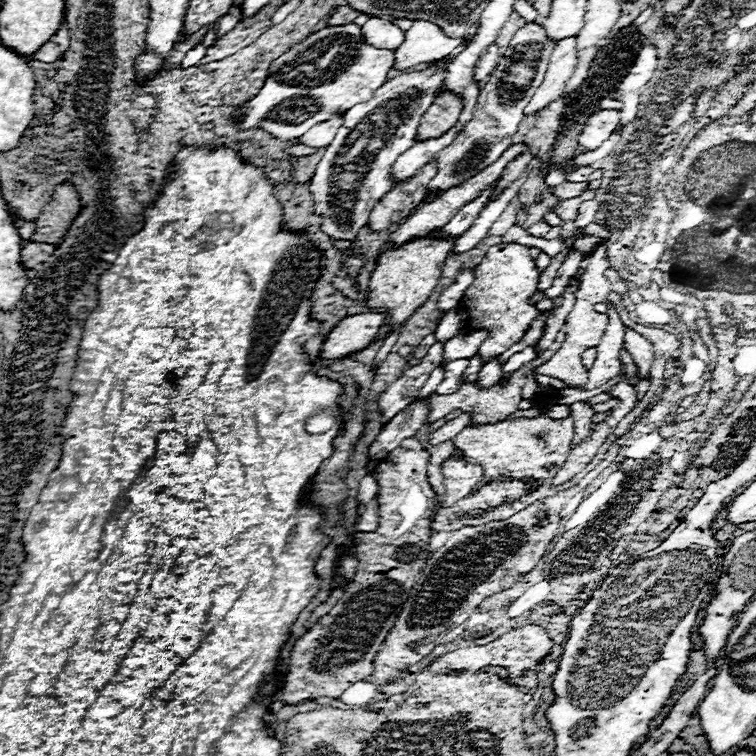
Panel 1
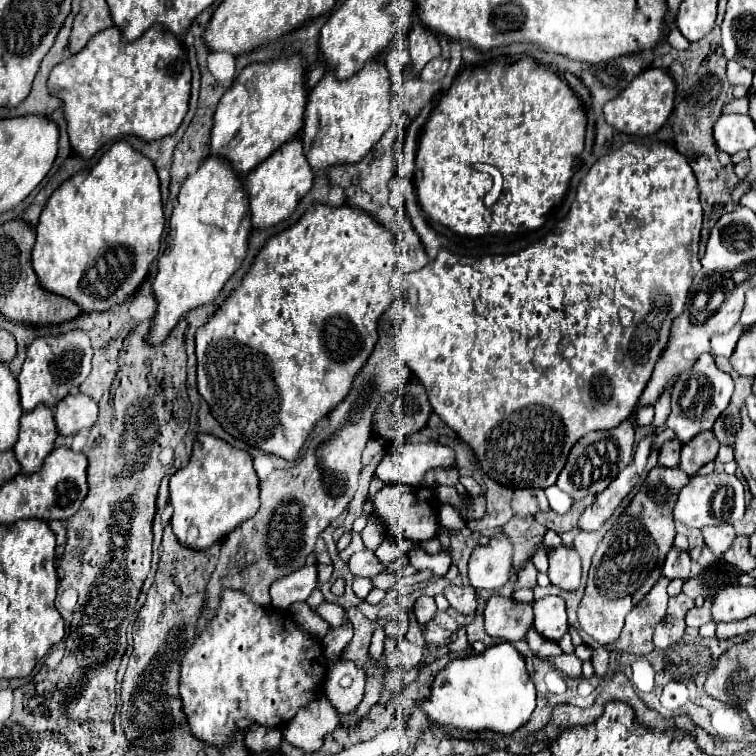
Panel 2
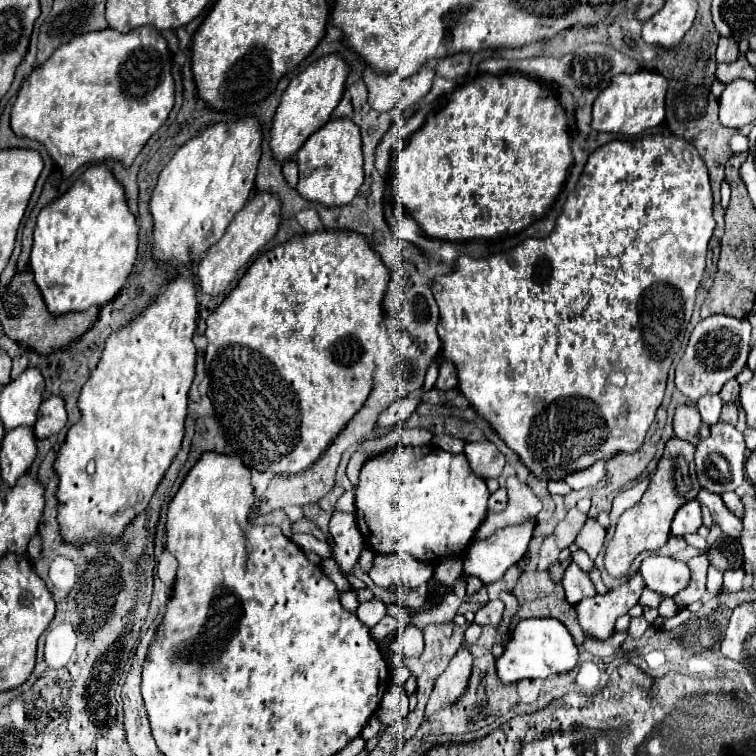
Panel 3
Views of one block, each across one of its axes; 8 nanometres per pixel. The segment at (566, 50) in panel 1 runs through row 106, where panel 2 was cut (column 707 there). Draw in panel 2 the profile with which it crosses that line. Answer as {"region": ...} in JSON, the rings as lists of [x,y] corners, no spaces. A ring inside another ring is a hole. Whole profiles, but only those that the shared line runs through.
{"region":[[[724,524],[724,526],[706,526],[706,528],[702,528],[702,532],[704,532],[706,546],[716,556],[722,556],[730,548],[732,540],[736,538],[734,526],[730,526],[730,524]]]}

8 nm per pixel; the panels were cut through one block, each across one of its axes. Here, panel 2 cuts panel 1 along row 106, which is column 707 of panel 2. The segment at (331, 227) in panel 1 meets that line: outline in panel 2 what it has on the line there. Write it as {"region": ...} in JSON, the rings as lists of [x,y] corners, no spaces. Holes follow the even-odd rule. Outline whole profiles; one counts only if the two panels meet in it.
{"region":[[[702,354],[700,360],[696,360],[692,364],[692,370],[686,370],[684,374],[680,374],[678,382],[674,384],[674,390],[672,390],[672,412],[668,416],[666,426],[672,428],[678,434],[678,440],[682,444],[690,442],[698,432],[708,430],[708,428],[714,426],[716,418],[730,404],[732,392],[734,392],[732,376],[716,366],[712,354]]]}

